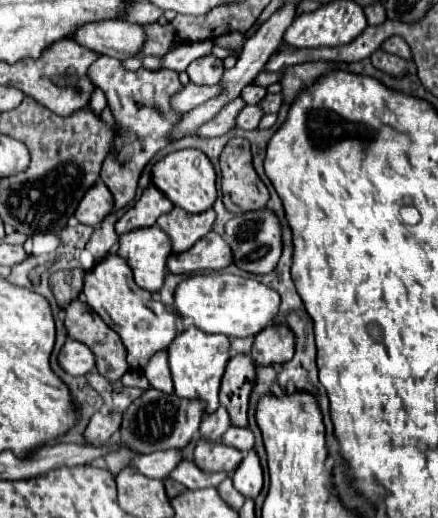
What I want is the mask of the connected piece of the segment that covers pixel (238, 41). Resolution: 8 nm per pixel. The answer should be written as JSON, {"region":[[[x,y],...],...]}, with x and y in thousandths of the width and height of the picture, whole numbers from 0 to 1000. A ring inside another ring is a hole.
{"region":[[[523,64],[514,71],[486,75],[486,87],[523,95],[523,98],[537,98],[537,102],[550,102],[550,95],[559,87],[559,64]]]}

